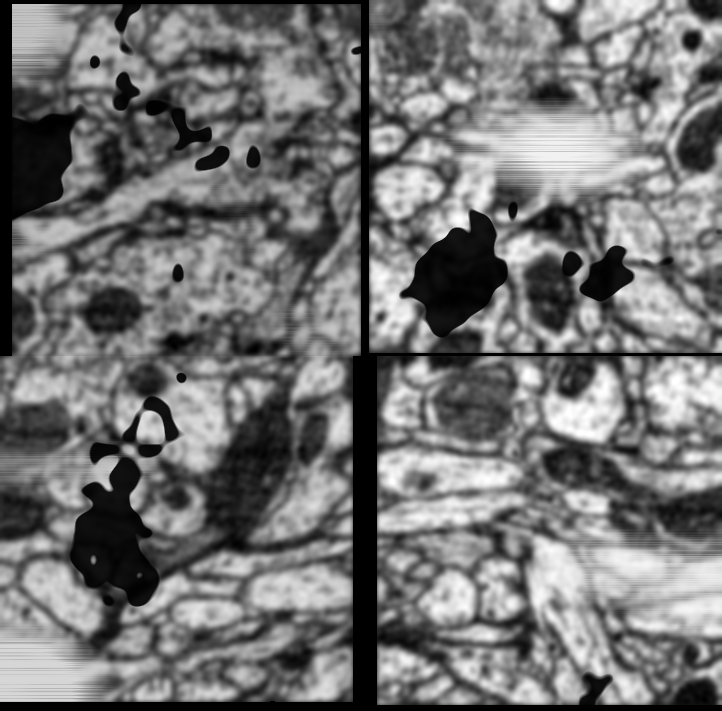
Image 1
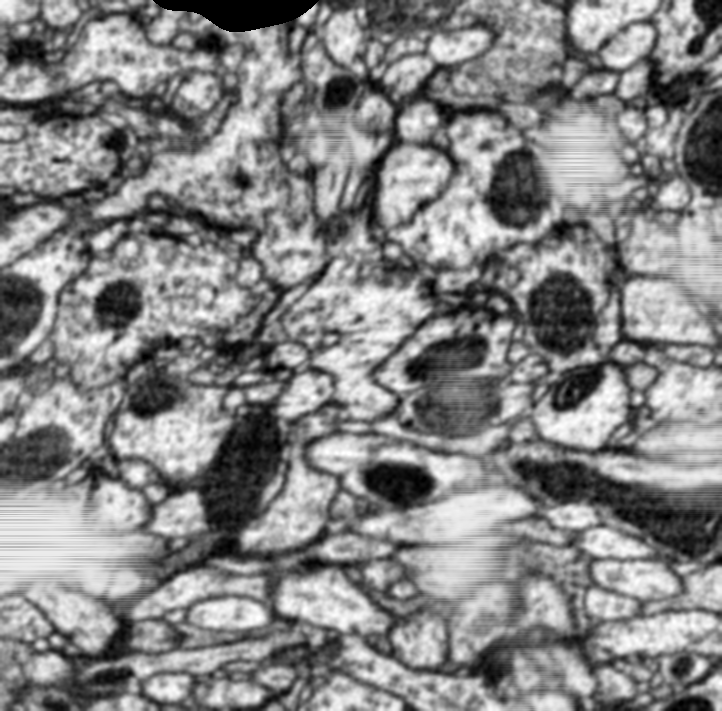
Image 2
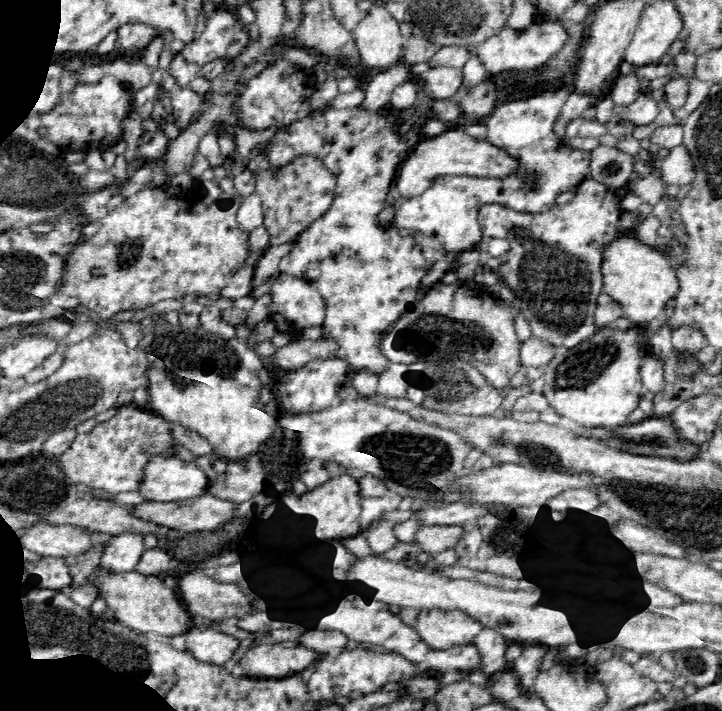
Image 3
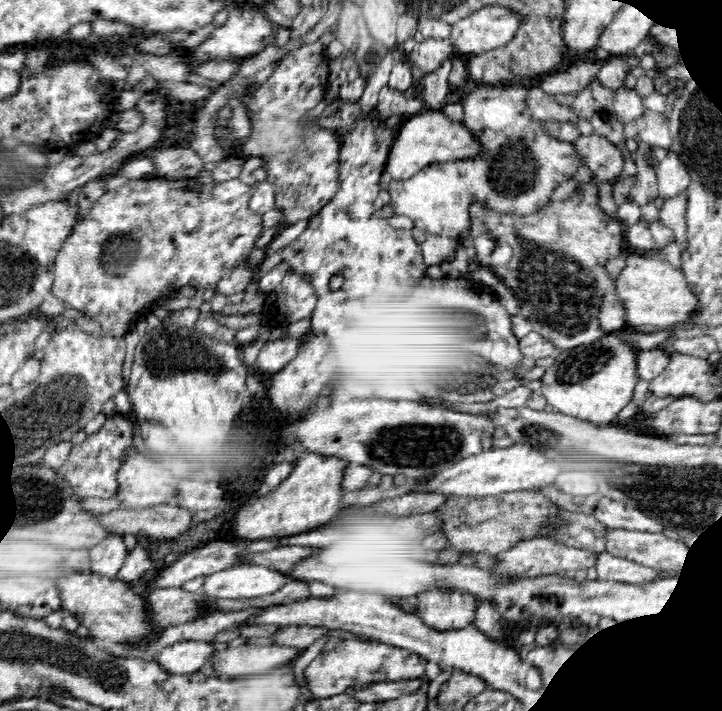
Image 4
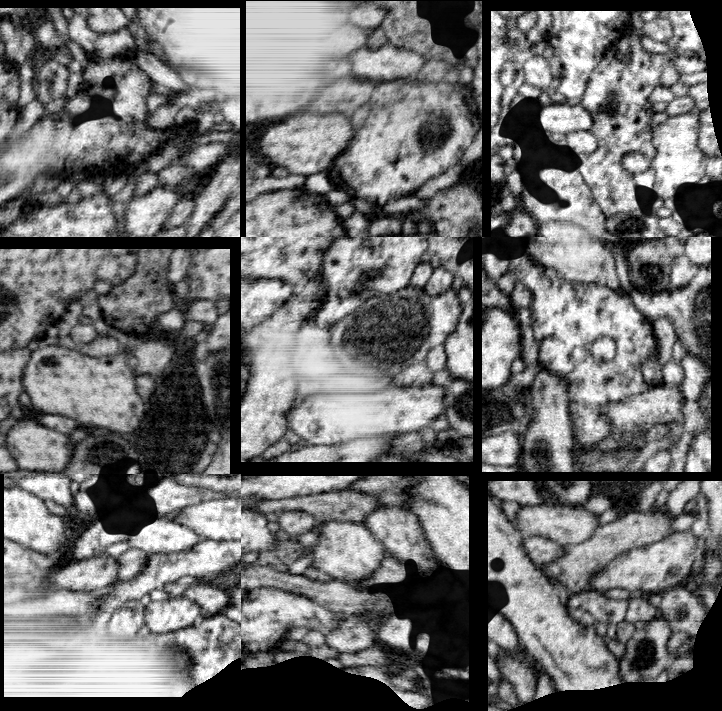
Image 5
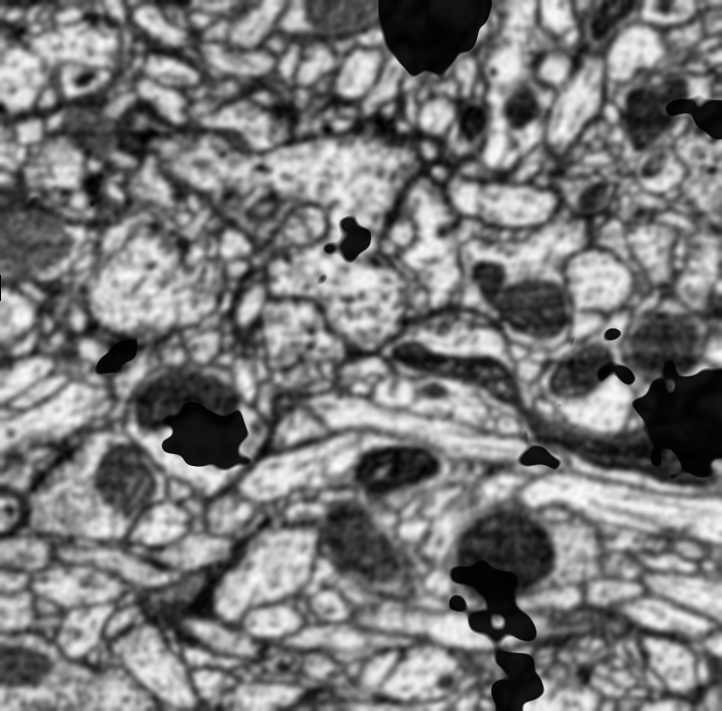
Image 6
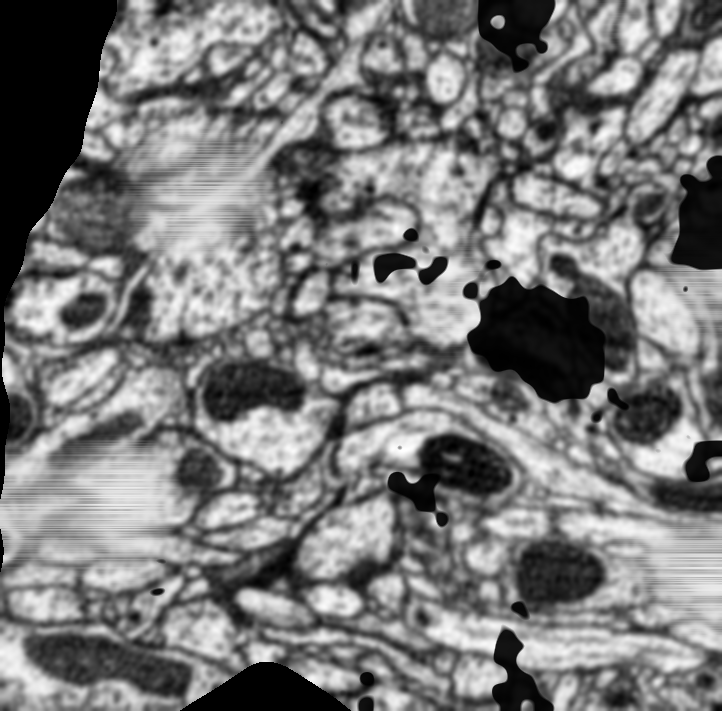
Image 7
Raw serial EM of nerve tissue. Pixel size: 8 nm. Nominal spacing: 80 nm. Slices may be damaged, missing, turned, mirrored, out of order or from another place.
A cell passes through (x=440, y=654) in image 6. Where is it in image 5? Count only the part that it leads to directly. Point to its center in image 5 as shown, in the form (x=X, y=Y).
(x=349, y=551)

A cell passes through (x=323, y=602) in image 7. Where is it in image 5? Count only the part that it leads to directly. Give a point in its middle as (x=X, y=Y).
(x=162, y=536)

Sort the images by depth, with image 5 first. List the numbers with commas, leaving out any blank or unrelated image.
5, 1, 2, 4, 3, 7, 6

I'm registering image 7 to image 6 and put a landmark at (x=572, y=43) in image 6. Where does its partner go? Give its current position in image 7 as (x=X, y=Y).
(x=656, y=53)

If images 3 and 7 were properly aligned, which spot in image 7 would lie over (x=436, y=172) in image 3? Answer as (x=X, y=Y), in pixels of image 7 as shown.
(x=509, y=208)

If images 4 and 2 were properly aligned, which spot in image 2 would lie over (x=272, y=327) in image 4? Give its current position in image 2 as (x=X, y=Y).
(x=266, y=374)

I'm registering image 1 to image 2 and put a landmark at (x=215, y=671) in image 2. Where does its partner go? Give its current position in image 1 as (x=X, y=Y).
(x=202, y=671)

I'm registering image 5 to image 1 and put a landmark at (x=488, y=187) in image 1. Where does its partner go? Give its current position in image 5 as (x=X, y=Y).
(x=405, y=116)

